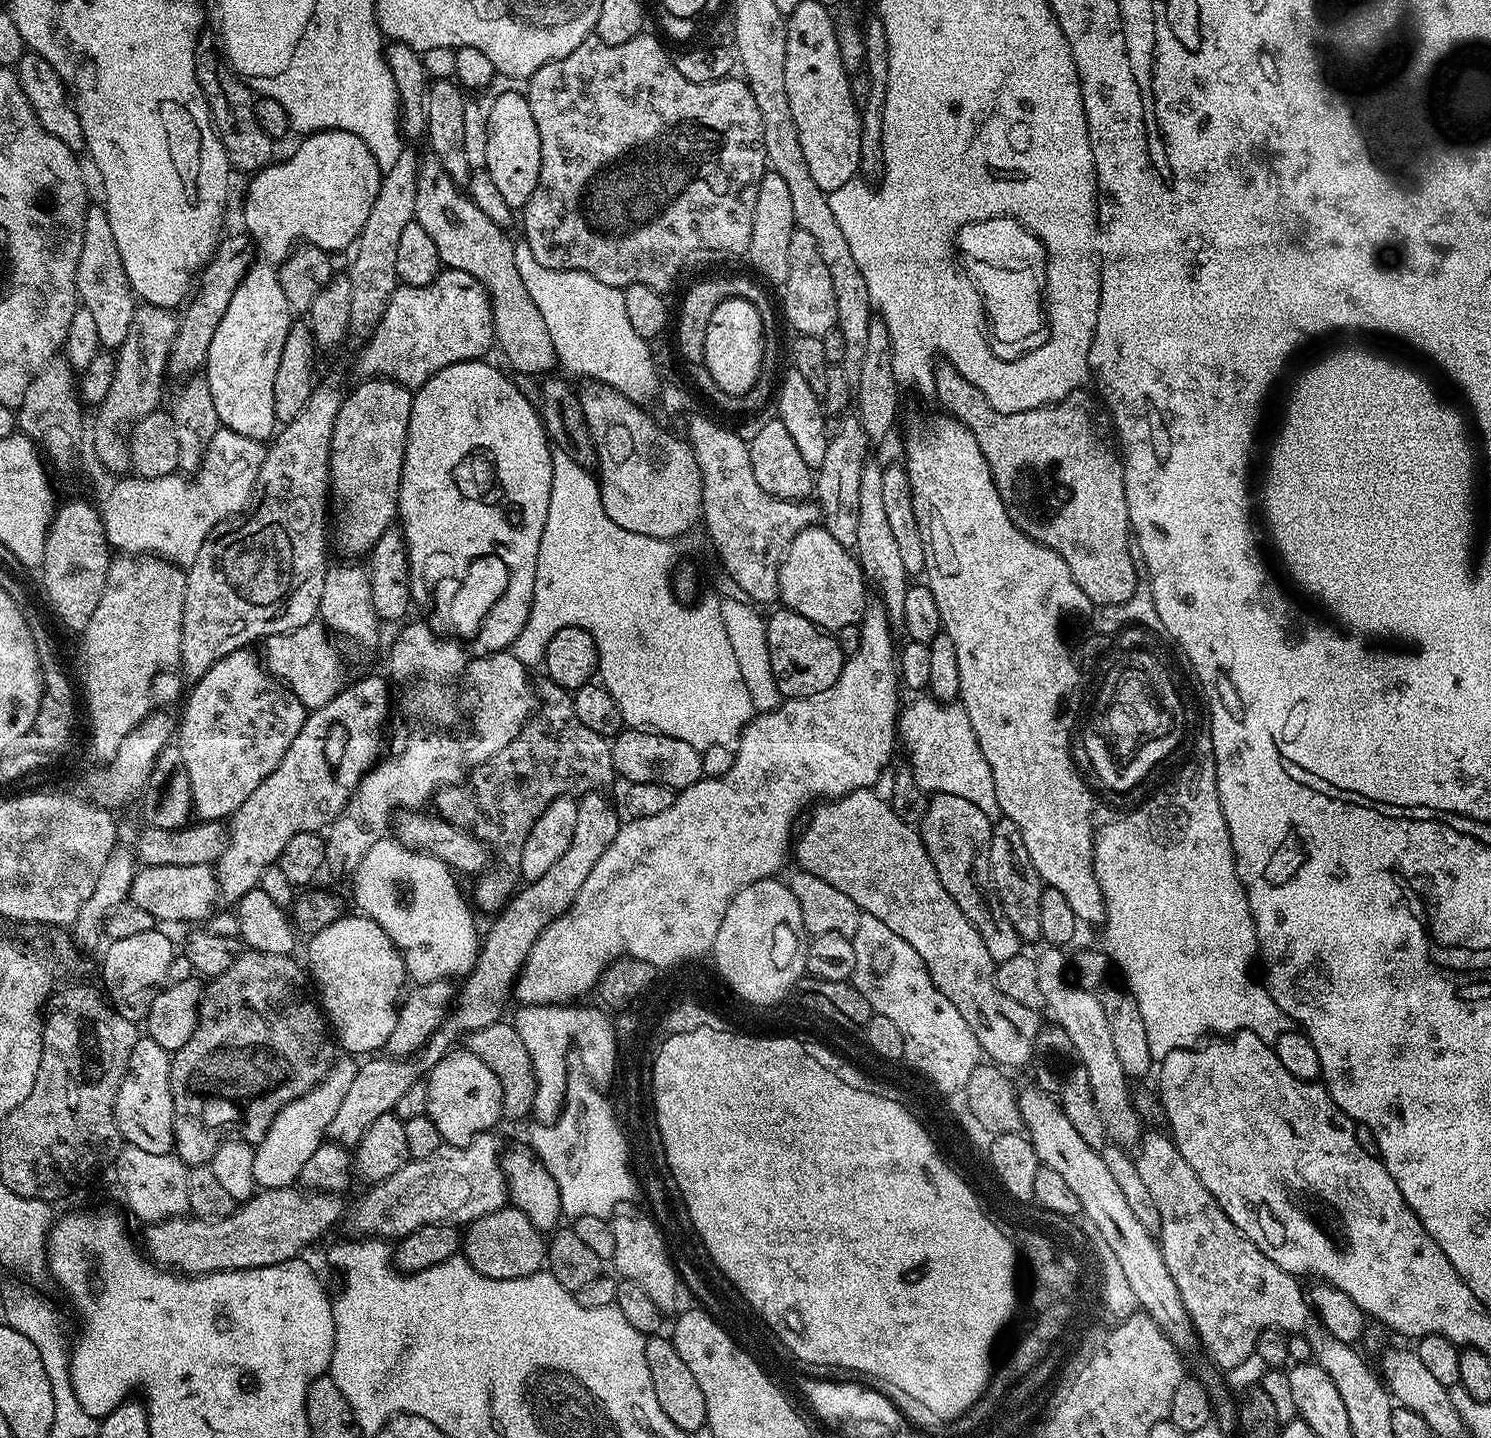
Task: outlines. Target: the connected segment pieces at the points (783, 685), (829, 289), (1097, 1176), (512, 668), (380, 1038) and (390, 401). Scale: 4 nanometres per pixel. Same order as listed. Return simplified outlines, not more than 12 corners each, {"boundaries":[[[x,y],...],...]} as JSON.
{"boundaries":[[[783,606],[766,620],[781,697],[830,690],[839,639]],[[793,227],[782,280],[793,333],[836,328],[834,282],[814,238]],[[1055,1095],[1017,1100],[1041,1165],[1074,1190],[1099,1243],[1177,1348],[1196,1328],[1160,1241]],[[510,650],[466,664],[469,765],[510,746],[538,707]],[[344,914],[307,941],[339,1047],[381,1051],[405,991],[378,922]],[[364,378],[334,418],[341,557],[398,516],[413,389]]]}

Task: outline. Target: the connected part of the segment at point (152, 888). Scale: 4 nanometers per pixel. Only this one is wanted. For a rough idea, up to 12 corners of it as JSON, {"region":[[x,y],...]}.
{"region":[[144,866],[131,903],[157,922],[207,921],[218,908],[215,871]]}

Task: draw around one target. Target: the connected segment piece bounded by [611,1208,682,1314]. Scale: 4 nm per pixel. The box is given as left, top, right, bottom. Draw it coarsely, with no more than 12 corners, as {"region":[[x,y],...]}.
{"region":[[625,1208],[611,1263],[661,1313],[675,1313],[677,1267],[652,1225]]}

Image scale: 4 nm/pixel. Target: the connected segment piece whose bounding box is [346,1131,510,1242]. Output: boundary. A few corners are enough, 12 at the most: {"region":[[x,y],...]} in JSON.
{"region":[[491,1131],[409,1159],[351,1205],[389,1242],[509,1203]]}

